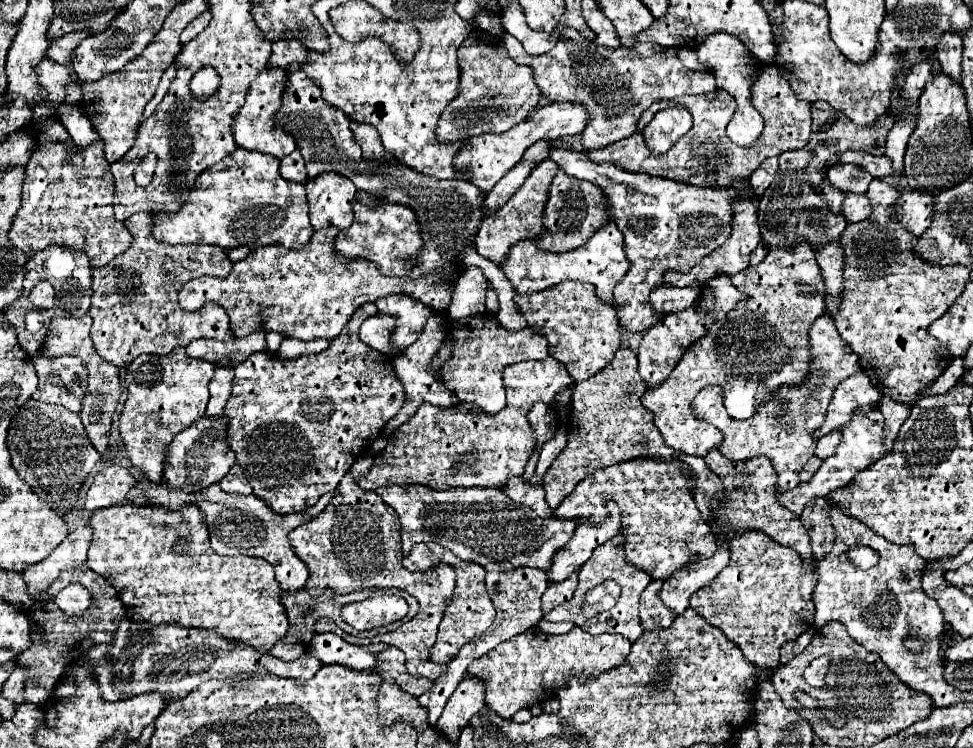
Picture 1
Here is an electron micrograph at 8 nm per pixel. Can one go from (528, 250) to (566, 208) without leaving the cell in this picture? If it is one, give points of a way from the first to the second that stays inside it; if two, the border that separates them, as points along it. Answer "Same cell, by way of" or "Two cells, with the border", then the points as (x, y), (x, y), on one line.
Two cells, with the border (535, 240), (536, 245), (539, 245), (542, 249), (552, 253), (565, 253), (572, 249), (580, 248), (600, 227), (609, 222)

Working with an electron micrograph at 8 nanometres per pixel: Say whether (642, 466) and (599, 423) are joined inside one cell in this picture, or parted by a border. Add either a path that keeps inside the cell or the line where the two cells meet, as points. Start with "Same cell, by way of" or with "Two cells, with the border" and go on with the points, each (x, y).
Two cells, with the border (593, 473), (612, 465), (619, 465), (620, 463), (634, 460), (636, 457), (651, 457), (652, 459), (665, 460), (675, 459), (676, 457)

